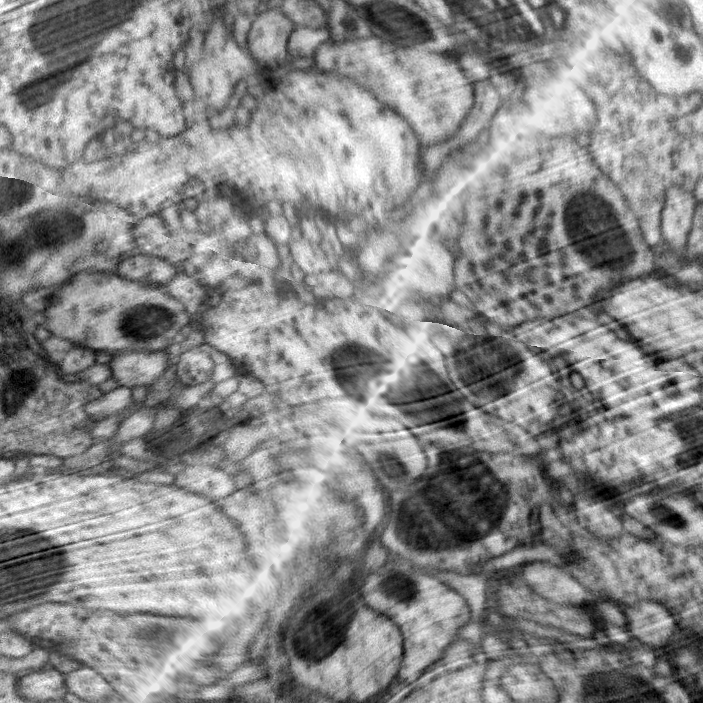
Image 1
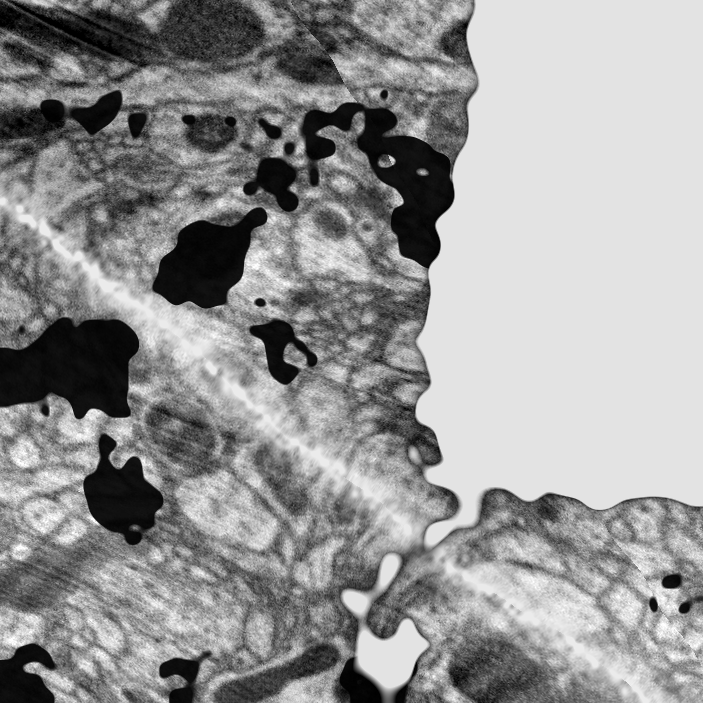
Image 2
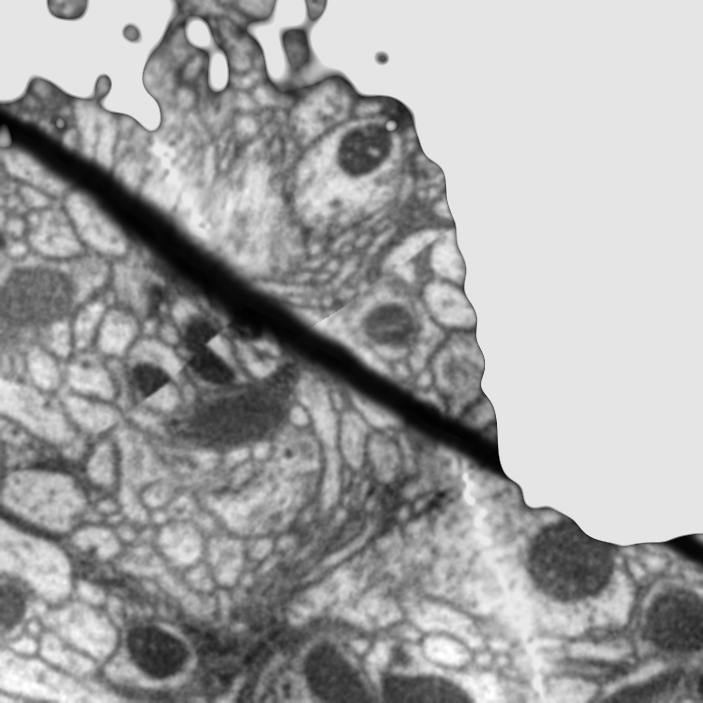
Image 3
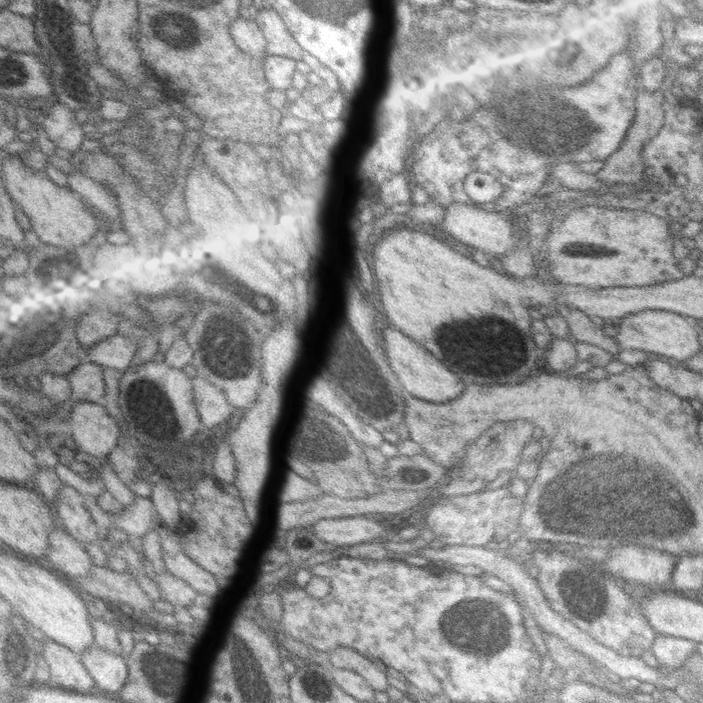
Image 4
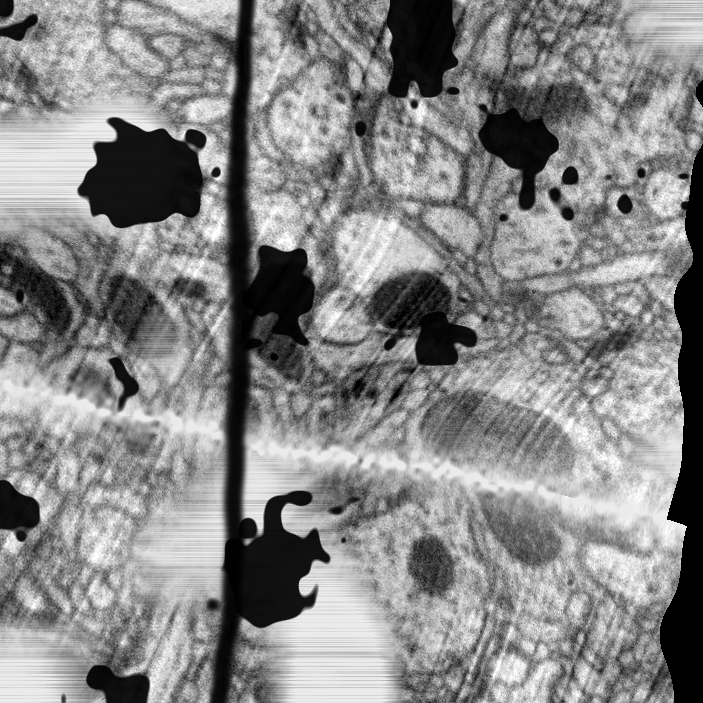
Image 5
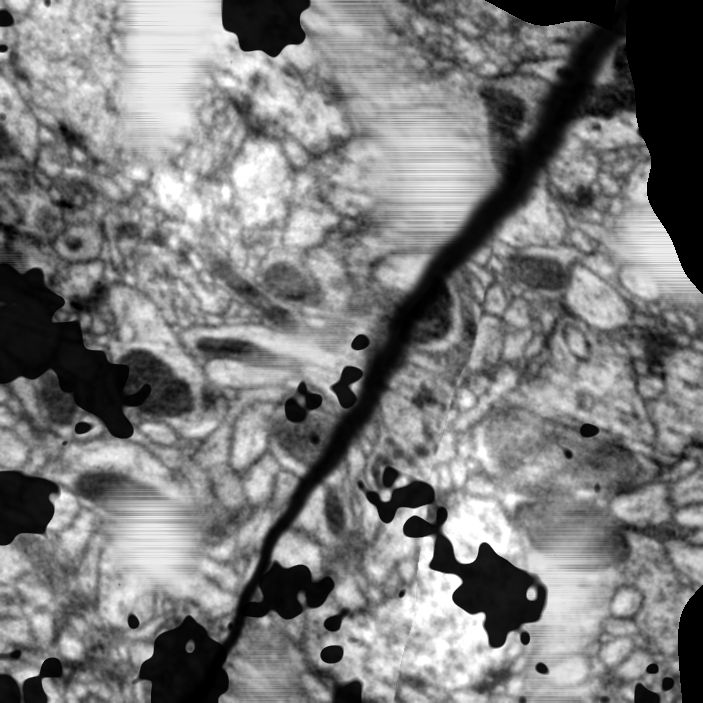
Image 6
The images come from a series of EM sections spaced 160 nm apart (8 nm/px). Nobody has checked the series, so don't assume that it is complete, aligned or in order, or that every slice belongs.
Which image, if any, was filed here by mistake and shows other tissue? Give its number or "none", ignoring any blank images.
1

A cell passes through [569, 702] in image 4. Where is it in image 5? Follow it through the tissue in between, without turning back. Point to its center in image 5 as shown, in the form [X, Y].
[566, 690]

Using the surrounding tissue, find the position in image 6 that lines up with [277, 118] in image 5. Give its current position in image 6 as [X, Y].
[314, 176]

